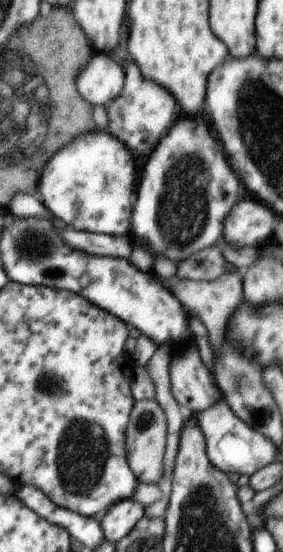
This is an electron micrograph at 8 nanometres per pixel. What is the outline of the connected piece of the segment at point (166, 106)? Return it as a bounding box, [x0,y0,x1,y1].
[103,61,176,156]

